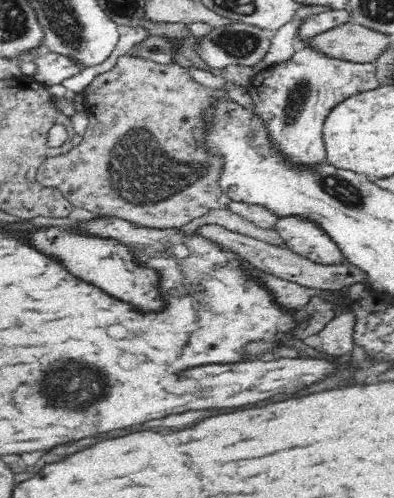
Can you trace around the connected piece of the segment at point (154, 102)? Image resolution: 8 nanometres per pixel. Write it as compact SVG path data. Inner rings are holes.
M126 54L117 58L112 69L95 75L80 93L83 109L92 120L78 145L38 165L36 180L41 185L55 187L74 208L163 229L180 228L207 210L225 208L230 203L218 186L222 161L207 156L202 148L200 113L209 107L213 95L189 76L187 68L176 62L163 65Z

